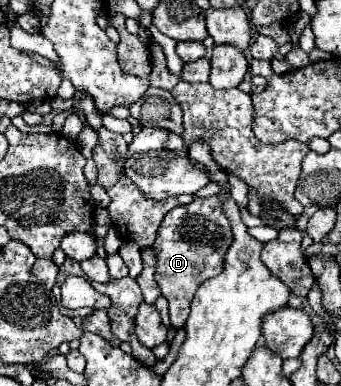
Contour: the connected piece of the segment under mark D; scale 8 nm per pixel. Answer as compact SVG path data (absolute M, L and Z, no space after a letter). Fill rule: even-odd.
M218 197L194 199L190 205L172 209L162 225L158 227L158 235L154 241L156 255L156 283L160 293L170 303L170 323L174 329L180 329L190 315L190 301L198 289L198 285L222 271L224 255L218 255L218 247L232 245L230 221L222 211L222 201Z

